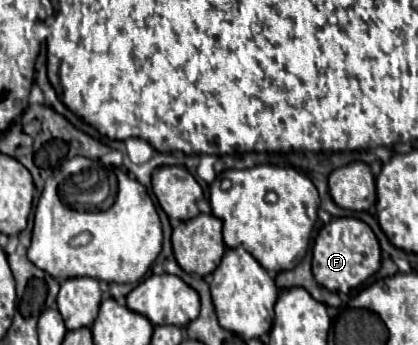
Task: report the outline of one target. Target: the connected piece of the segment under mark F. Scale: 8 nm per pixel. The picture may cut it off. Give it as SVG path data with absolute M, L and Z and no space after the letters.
M335 218L321 228L313 246L313 276L331 292L349 292L379 270L381 250L373 230L357 218Z

